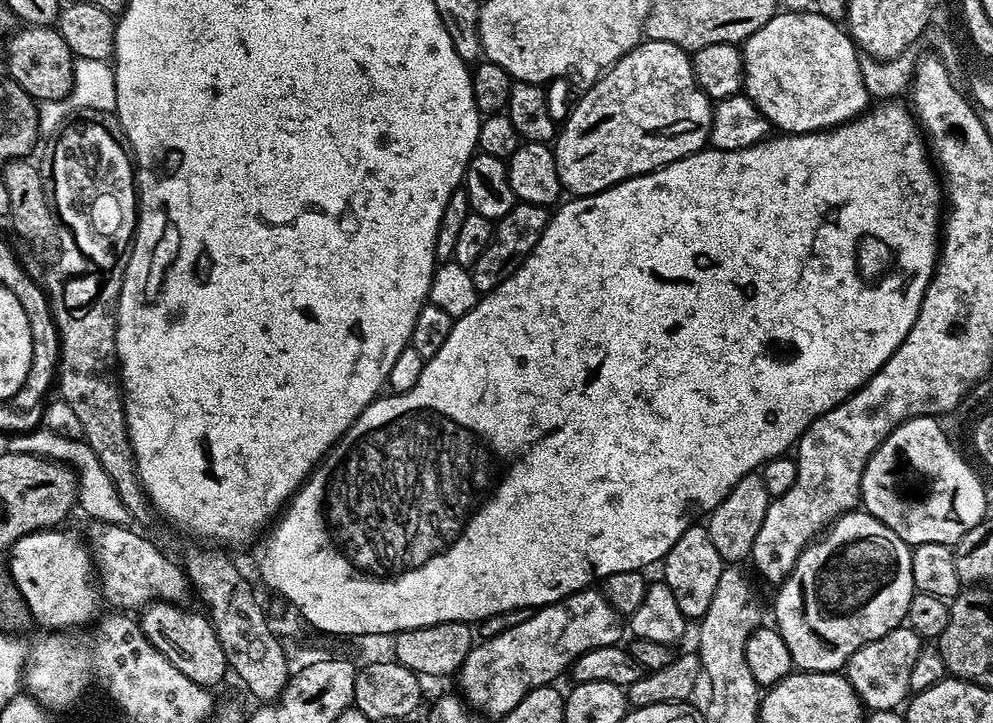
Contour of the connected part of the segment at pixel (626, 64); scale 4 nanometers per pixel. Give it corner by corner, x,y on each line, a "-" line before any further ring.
641,39
581,96
573,103
554,141
558,178
573,197
593,196
631,176
678,162
678,158
686,158
708,144
714,104
694,78
691,55
674,42

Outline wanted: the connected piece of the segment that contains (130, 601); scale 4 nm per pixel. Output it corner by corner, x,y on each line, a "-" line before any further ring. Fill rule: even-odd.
92,522
87,525
88,536
87,543
90,545
90,551
94,557
94,568
98,573
98,584
102,589
102,596
105,601
113,604
116,610
132,610
136,608
143,610
153,601
164,601
168,604
183,605
184,599
190,596
190,585
188,576
184,573
183,567
176,564
155,544
152,540
147,540
140,532
135,532
135,527
122,527
120,525
100,524

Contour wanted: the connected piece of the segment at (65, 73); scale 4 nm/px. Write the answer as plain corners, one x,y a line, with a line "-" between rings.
24,26
21,29
21,32
13,31
6,40
8,42
7,75
37,102
65,99
72,88
76,65
70,46
66,46
62,34
55,27

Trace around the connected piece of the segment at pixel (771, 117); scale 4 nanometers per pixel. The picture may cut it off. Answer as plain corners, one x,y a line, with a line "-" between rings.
780,10
777,11
774,18
770,18
770,22
766,22
766,26
762,26
762,30
754,30
754,34
750,34
750,38
746,38
742,45
744,53
744,87
743,95
750,98
750,102
754,102
754,106
758,106
758,110
768,119
769,125
773,129
779,130
784,134
793,132
821,132
823,128
836,128
840,124
844,124
847,120
852,120
861,112
869,107
870,97
866,90
866,82
862,82
862,70
860,69
861,53
848,32
845,31
839,23
831,21
830,18
823,17
822,14
813,10

